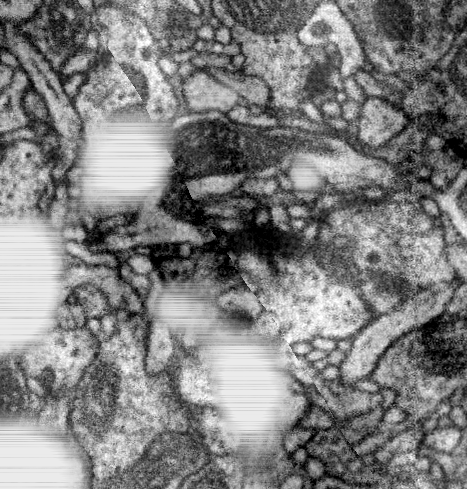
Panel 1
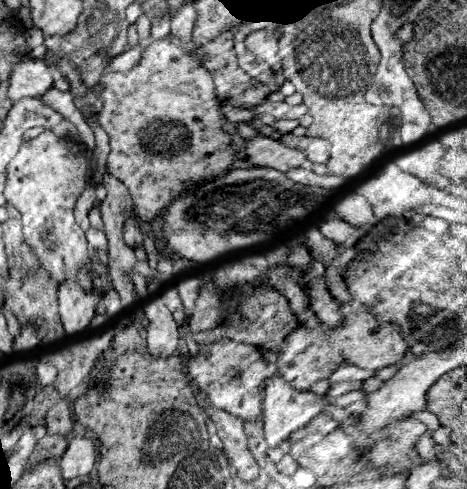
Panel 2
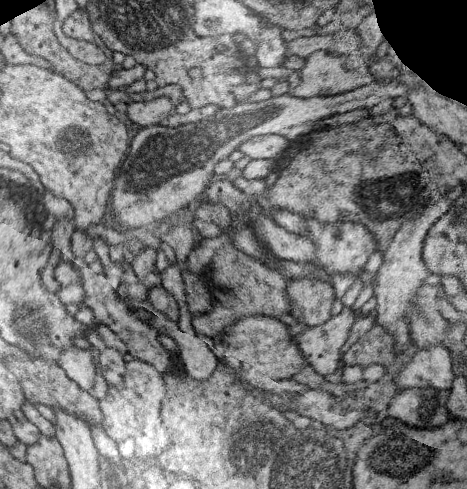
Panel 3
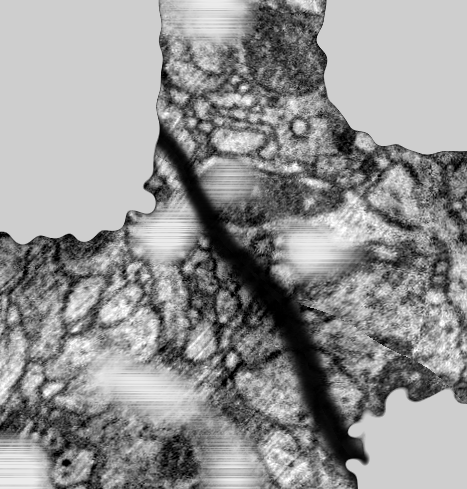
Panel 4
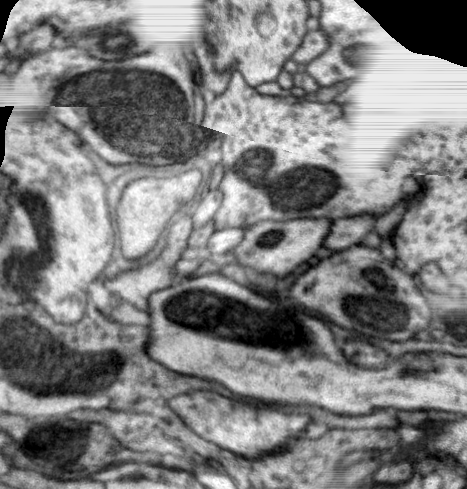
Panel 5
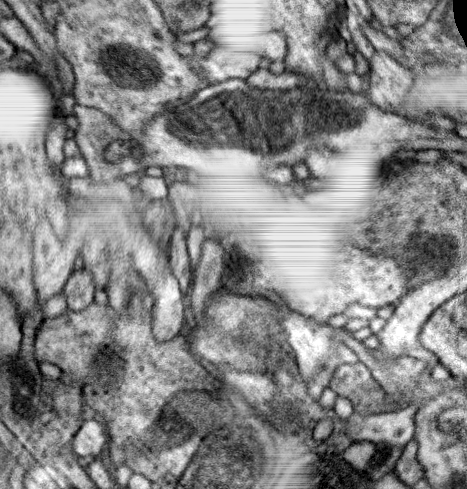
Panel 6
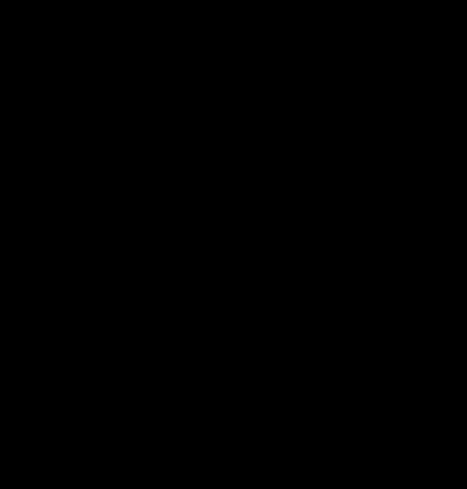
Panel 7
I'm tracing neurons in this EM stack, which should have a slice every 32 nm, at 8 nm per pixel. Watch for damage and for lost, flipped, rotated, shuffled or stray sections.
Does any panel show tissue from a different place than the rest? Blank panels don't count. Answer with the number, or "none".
5

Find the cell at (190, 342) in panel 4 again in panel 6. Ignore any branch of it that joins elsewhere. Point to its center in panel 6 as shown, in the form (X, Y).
(169, 312)

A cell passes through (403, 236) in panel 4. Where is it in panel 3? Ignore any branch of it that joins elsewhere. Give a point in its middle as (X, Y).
(166, 168)

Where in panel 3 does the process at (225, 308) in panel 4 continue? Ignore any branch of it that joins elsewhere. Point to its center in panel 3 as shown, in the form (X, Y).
(162, 300)

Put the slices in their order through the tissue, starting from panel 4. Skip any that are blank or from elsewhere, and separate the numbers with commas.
4, 3, 2, 6, 1

